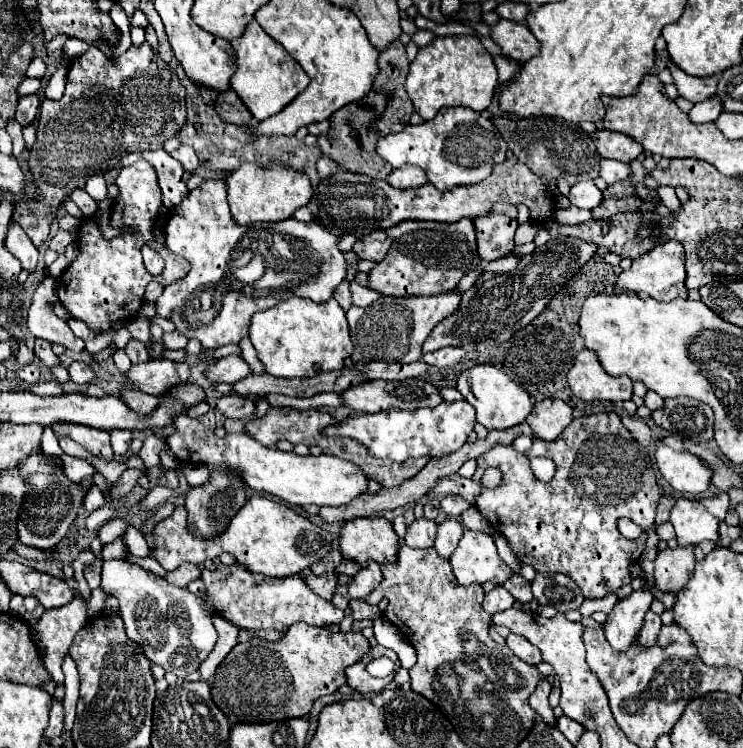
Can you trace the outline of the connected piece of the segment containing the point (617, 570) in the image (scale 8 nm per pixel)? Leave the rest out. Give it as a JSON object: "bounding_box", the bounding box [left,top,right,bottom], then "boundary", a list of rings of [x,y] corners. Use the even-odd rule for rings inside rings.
{"bounding_box":[472,412,662,598],"boundary":[[[604,412],[604,414],[592,414],[592,416],[582,416],[582,418],[572,420],[572,424],[570,424],[570,426],[562,432],[562,436],[560,436],[558,440],[554,440],[554,442],[544,442],[544,440],[540,440],[540,438],[534,438],[532,450],[528,452],[528,456],[526,456],[526,454],[518,454],[512,446],[494,446],[490,452],[486,452],[484,456],[480,456],[480,458],[476,460],[476,462],[478,462],[478,470],[476,470],[476,474],[472,476],[472,480],[474,480],[476,484],[480,482],[484,470],[490,468],[490,466],[500,468],[502,474],[504,474],[504,482],[502,482],[498,488],[494,488],[494,490],[482,488],[480,496],[476,498],[476,500],[478,500],[476,506],[478,506],[478,510],[482,512],[482,516],[488,520],[488,524],[490,524],[496,532],[500,532],[500,534],[506,536],[506,540],[508,540],[512,552],[518,556],[518,560],[520,560],[522,564],[532,566],[536,572],[544,572],[544,574],[562,572],[562,574],[570,576],[570,578],[580,586],[584,598],[604,598],[606,594],[616,592],[620,586],[630,584],[632,578],[630,578],[630,570],[628,570],[628,568],[630,568],[632,562],[640,560],[640,556],[642,556],[642,552],[644,552],[644,544],[646,544],[646,538],[648,538],[648,530],[654,526],[656,506],[658,506],[658,500],[660,500],[660,496],[662,496],[662,488],[656,484],[656,474],[654,474],[652,464],[650,464],[650,456],[648,456],[646,448],[640,446],[640,444],[632,438],[632,434],[622,426],[618,414],[614,414],[614,412],[606,414],[606,412]],[[528,456],[546,456],[546,458],[554,460],[554,464],[556,464],[556,474],[554,474],[552,482],[540,482],[540,480],[534,478],[532,470],[530,470],[530,464],[528,464]],[[620,518],[630,518],[632,522],[636,522],[636,524],[642,528],[642,534],[640,534],[636,540],[626,540],[626,538],[618,532],[618,526],[616,526]]]}

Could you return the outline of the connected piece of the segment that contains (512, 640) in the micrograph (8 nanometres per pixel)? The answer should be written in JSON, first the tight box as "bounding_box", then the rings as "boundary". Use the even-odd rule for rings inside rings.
{"bounding_box":[506,634,542,664],"boundary":[[[510,634],[506,638],[506,644],[508,648],[514,652],[514,656],[518,656],[520,660],[528,662],[528,664],[540,664],[542,662],[542,654],[528,642],[524,640],[522,636],[516,636],[516,634]]]}

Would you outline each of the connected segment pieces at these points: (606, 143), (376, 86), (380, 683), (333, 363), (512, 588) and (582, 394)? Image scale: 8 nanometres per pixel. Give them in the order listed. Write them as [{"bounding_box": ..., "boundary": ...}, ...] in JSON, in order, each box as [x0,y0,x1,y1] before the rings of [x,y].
[{"bounding_box":[590,130,644,164],"boundary":[[[596,130],[590,138],[596,144],[598,154],[602,158],[610,158],[610,160],[618,160],[618,162],[628,164],[644,152],[644,148],[640,148],[640,144],[636,144],[636,140],[632,140],[630,136],[624,136],[620,132]]]},{"bounding_box":[318,40,414,178],"boundary":[[[400,40],[392,42],[384,52],[380,52],[378,66],[380,72],[376,76],[376,82],[372,82],[368,96],[340,108],[340,112],[334,112],[330,116],[330,130],[318,136],[318,144],[324,156],[336,160],[348,172],[366,174],[370,178],[386,178],[392,172],[392,168],[388,168],[388,162],[376,154],[376,140],[386,134],[402,132],[408,126],[410,114],[414,112],[412,102],[404,90],[410,60],[406,58],[406,50]]]},{"bounding_box":[344,662,388,694],"boundary":[[[356,662],[352,666],[348,666],[344,670],[344,676],[346,676],[346,684],[360,692],[360,694],[372,694],[372,692],[380,692],[382,688],[386,688],[388,684],[388,678],[374,678],[366,672],[366,664],[364,662]]]},{"bounding_box":[250,298,354,378],"boundary":[[[288,298],[270,310],[256,312],[250,324],[250,340],[266,372],[280,378],[312,378],[320,372],[344,368],[344,360],[354,350],[344,310],[332,298],[322,304]]]},{"bounding_box":[502,574,532,604],"boundary":[[[514,574],[510,580],[506,580],[504,584],[502,584],[518,602],[522,602],[522,604],[526,604],[526,602],[532,602],[532,590],[530,590],[530,582],[528,580],[524,580],[520,574]]]},{"bounding_box":[568,350,632,402],"boundary":[[[582,350],[576,356],[574,366],[568,370],[568,386],[578,398],[586,402],[616,402],[632,398],[632,380],[628,376],[614,378],[606,374],[592,350]]]}]

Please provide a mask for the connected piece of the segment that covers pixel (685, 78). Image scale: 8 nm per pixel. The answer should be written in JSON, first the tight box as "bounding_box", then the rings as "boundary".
{"bounding_box":[670,66,718,102],"boundary":[[[670,66],[670,72],[674,76],[674,84],[680,92],[682,98],[690,100],[690,102],[702,102],[706,98],[712,98],[716,94],[716,84],[718,84],[718,76],[706,76],[706,78],[696,78],[690,76],[686,72],[682,72],[678,66]]]}

